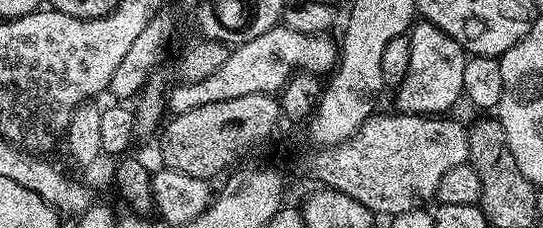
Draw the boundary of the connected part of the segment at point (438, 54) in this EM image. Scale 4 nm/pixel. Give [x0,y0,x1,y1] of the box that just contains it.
[397,21,468,116]

